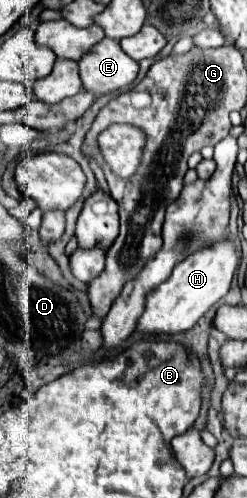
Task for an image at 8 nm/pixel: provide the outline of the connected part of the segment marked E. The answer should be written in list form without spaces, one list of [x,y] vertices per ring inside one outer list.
[[[108,37],[96,43],[88,55],[82,55],[78,67],[84,89],[94,97],[128,87],[138,75],[138,63],[122,51],[118,41]]]

